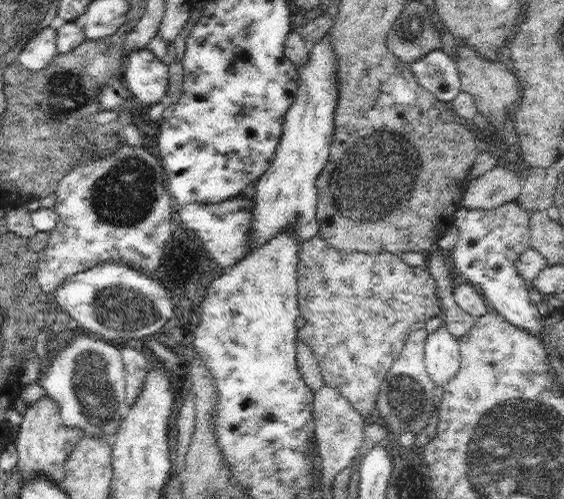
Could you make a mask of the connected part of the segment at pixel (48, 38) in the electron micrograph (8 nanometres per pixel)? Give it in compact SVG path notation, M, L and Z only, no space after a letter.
M50 26L40 30L22 48L16 63L32 72L38 72L48 67L59 54L56 45L56 31L54 27Z

